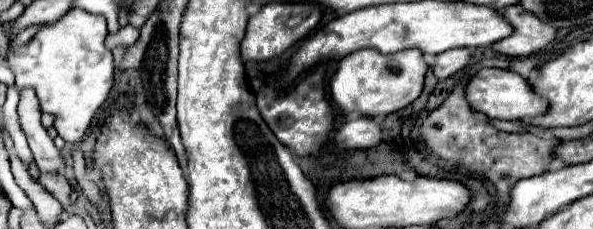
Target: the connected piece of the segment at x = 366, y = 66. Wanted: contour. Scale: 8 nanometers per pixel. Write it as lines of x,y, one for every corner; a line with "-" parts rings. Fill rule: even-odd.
362,49
340,59
338,69
330,79
330,97
342,113
360,113
364,117
384,117
404,109
422,93
426,71
428,71
428,65
422,59
420,51
398,51
394,55
382,55
376,49

